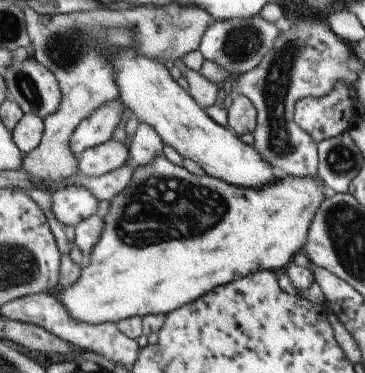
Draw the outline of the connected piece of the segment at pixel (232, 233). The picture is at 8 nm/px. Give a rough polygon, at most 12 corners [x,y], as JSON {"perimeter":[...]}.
{"perimeter":[[165,155],[110,202],[90,324],[171,313],[304,251],[324,179]]}

